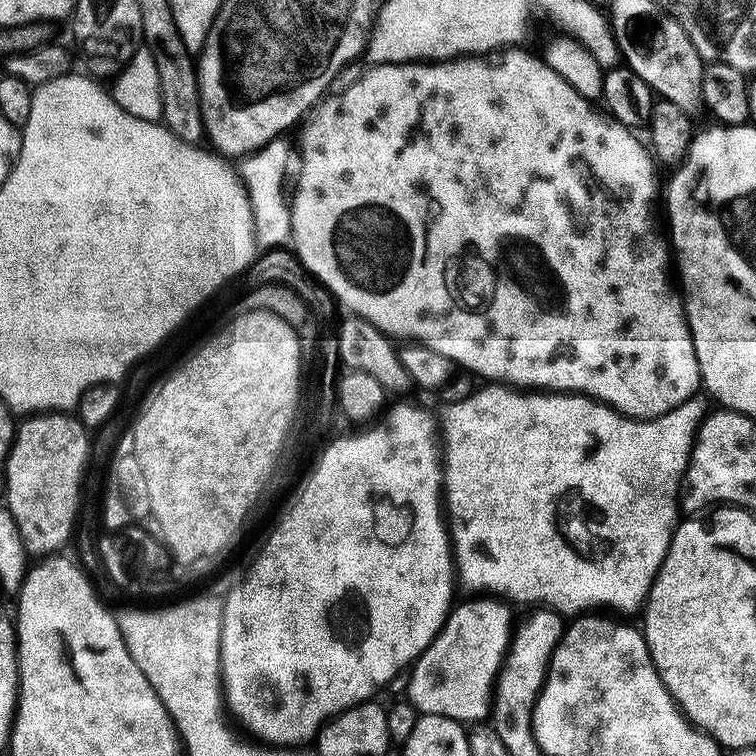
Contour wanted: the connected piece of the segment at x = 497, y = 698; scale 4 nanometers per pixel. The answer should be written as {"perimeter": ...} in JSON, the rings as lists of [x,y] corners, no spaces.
{"perimeter":[[[541,607],[524,625],[515,629],[512,642],[508,645],[508,655],[505,657],[501,672],[494,689],[494,705],[490,713],[490,723],[493,728],[504,726],[504,732],[514,734],[510,736],[512,742],[520,742],[522,754],[544,754],[544,751],[538,746],[538,742],[532,733],[532,711],[536,705],[536,695],[540,692],[544,684],[544,677],[548,674],[548,663],[552,657],[552,652],[556,648],[560,637],[564,635],[565,625],[562,623],[562,617],[559,612],[553,612],[552,609]]]}

